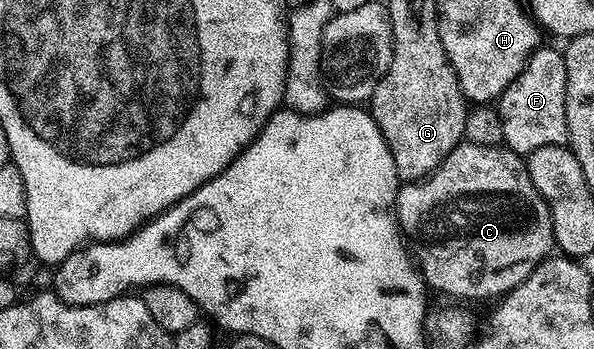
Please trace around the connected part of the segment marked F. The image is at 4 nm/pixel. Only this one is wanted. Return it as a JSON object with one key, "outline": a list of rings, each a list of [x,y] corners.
{"outline":[[[538,47],[529,57],[521,74],[503,91],[495,108],[503,123],[503,145],[512,153],[528,155],[539,147],[568,145],[567,115],[567,67],[560,48]]]}

